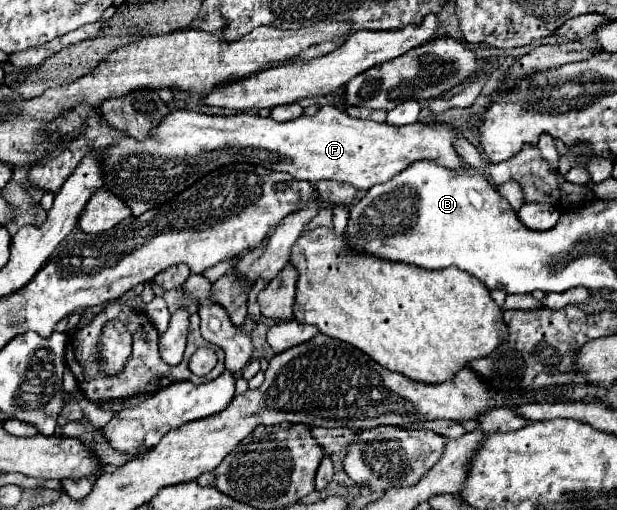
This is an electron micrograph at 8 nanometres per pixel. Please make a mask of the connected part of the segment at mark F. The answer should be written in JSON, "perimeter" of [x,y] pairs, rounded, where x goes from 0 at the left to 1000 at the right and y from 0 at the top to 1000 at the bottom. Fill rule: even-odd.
{"perimeter":[[[130,204],[120,220],[107,220],[107,227],[88,243],[88,255],[117,267],[130,286],[107,286],[94,306],[88,306],[88,314],[55,325],[45,353],[55,365],[91,380],[113,337],[126,325],[126,314],[133,314],[136,290],[172,290],[169,365],[194,384],[214,408],[217,424],[266,400],[334,337],[373,318],[412,318],[438,333],[467,337],[480,353],[499,353],[506,361],[515,353],[561,357],[583,376],[596,376],[603,365],[635,353],[642,341],[681,314],[707,318],[733,337],[755,337],[762,329],[736,290],[736,271],[746,263],[746,251],[733,243],[671,239],[658,247],[632,247],[567,231],[545,208],[522,208],[512,227],[486,227],[470,239],[447,239],[405,220],[337,227],[285,216],[279,227],[263,235],[259,251],[253,251],[233,278],[224,278],[204,267],[204,259],[191,259],[188,251],[178,251],[178,243],[162,239],[152,212]]]}

